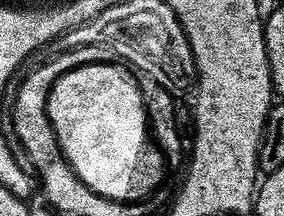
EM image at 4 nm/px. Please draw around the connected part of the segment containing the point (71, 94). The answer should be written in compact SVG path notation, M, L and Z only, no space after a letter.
M86 63L69 68L48 92L47 115L64 158L88 187L92 185L148 185L154 193L165 180L163 150L152 143L144 97L136 83L110 63Z

